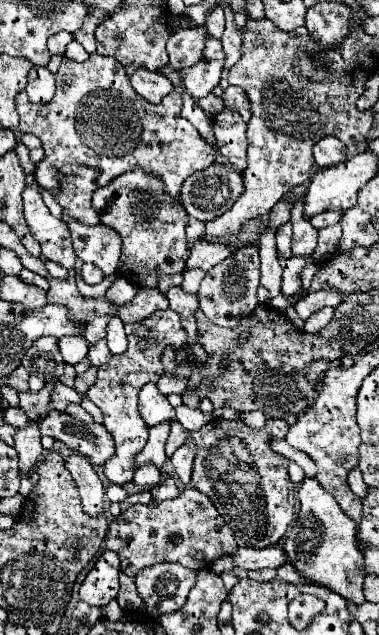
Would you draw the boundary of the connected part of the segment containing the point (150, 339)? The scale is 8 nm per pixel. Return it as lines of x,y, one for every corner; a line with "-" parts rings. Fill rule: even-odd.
158,310
150,318
126,324
126,336
128,336
128,350
120,356
112,356
108,364
98,368
96,384
88,390
88,400
92,400
104,414
104,426
112,434
116,444
116,454
112,460
104,462
104,476
110,480
110,484
124,486
132,482
134,470
136,470
136,454
146,446
148,440
148,426
144,424
142,416
138,414
138,392
148,382
158,382
158,378
164,372
162,366
162,352
164,348
182,348
188,342
188,334
180,326
180,320
176,312

